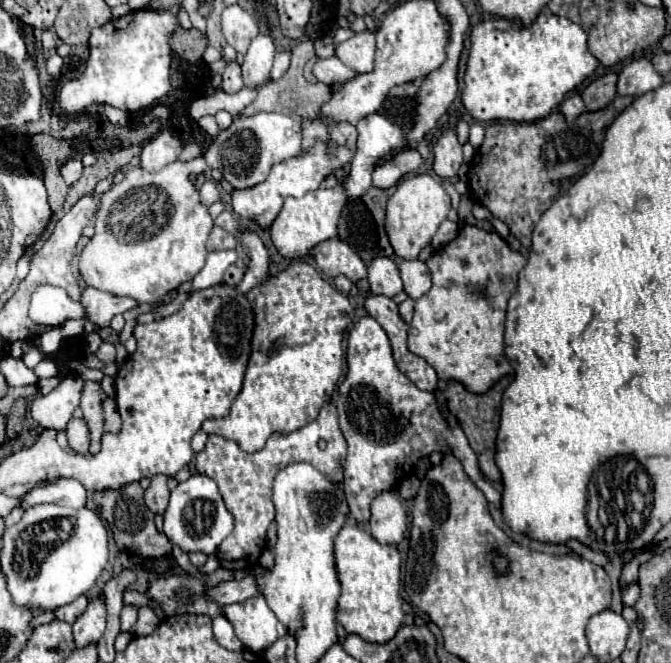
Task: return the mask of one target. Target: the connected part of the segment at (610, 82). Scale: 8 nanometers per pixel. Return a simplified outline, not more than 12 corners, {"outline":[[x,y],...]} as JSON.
{"outline":[[607,72],[583,92],[589,112],[601,110],[615,98],[617,74]]}

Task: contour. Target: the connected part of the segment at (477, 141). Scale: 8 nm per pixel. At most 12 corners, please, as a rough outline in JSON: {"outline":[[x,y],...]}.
{"outline":[[471,124],[469,144],[479,148],[483,142],[483,126]]}

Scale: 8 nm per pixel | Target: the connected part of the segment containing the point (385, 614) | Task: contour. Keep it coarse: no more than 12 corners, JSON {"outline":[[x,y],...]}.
{"outline":[[349,522],[335,538],[337,622],[387,642],[403,622],[401,554]]}

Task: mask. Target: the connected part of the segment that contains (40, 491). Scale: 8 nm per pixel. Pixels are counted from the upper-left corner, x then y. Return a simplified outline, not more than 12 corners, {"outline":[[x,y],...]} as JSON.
{"outline":[[75,478],[43,480],[4,518],[13,526],[27,508],[59,504],[83,508],[87,490]]}

